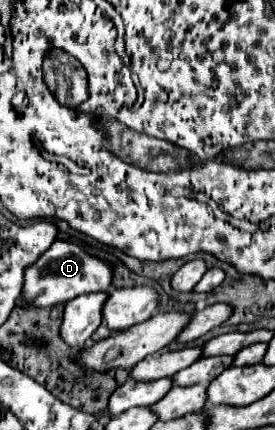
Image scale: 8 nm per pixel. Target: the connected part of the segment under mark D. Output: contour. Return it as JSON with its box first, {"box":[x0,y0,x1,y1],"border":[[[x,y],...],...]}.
{"box":[22,240,114,306],"border":[[[56,240],[52,244],[52,248],[48,248],[48,252],[44,252],[34,266],[26,268],[24,288],[22,288],[22,306],[66,304],[68,300],[72,300],[80,294],[108,290],[112,276],[114,276],[114,266],[108,260],[88,254],[84,248],[80,248],[74,242]]]}

